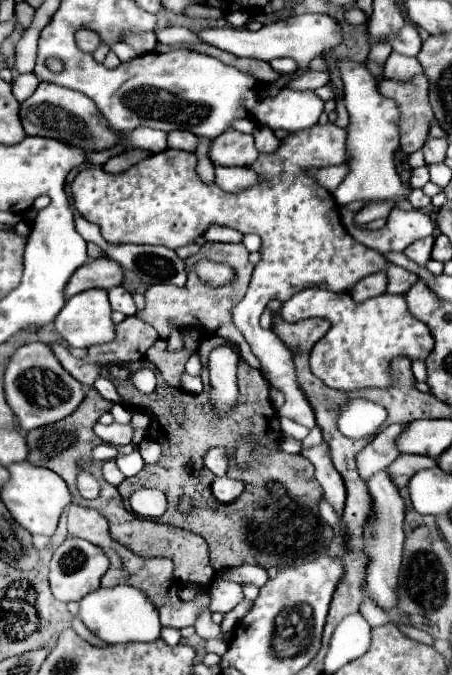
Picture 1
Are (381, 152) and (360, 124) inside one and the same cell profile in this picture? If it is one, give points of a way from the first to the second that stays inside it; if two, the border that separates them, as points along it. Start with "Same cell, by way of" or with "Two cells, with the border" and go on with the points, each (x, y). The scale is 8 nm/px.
Same cell, by way of (372, 138)

